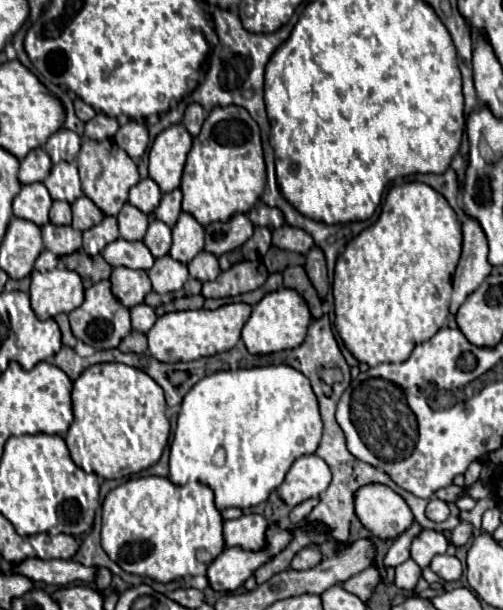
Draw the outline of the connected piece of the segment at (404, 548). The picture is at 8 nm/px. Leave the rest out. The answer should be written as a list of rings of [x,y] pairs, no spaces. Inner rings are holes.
[[[414,524],[412,528],[410,528],[410,532],[406,532],[404,536],[400,536],[394,544],[388,550],[384,560],[383,565],[385,567],[396,567],[402,562],[405,562],[410,558],[410,546],[412,542],[412,538],[418,535],[418,532],[422,530],[422,526],[420,524]]]

